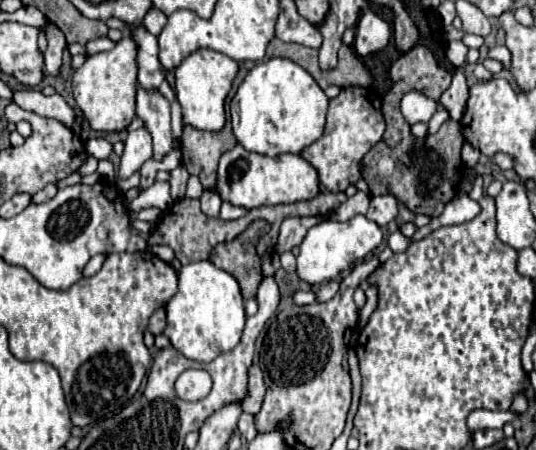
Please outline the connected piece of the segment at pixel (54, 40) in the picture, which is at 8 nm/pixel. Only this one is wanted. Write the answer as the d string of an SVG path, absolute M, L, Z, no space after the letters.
M55 24L45 26L45 36L47 36L47 42L49 42L49 48L45 52L45 70L49 74L57 76L59 66L61 66L61 56L63 56L67 42L65 42L63 32L59 28L55 28Z

